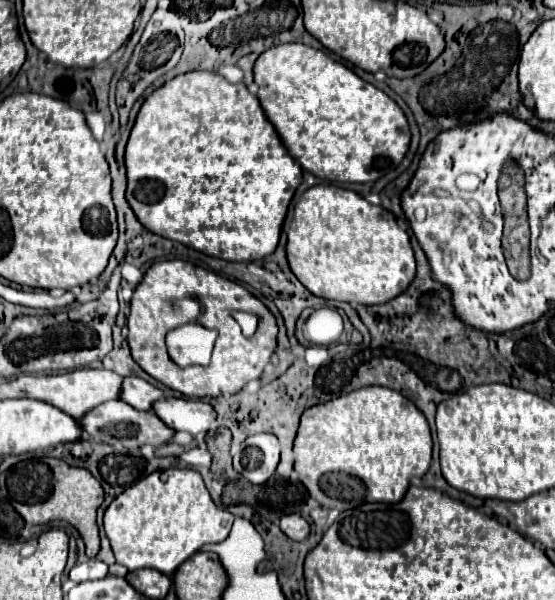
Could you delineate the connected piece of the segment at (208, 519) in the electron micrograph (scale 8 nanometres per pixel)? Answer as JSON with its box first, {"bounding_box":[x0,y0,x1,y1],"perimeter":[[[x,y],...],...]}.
{"bounding_box":[104,467,232,575],"perimeter":[[[170,467],[120,493],[104,513],[104,533],[110,539],[116,563],[128,567],[128,571],[150,567],[172,575],[202,545],[224,541],[232,521],[232,513],[214,505],[198,471]]]}

